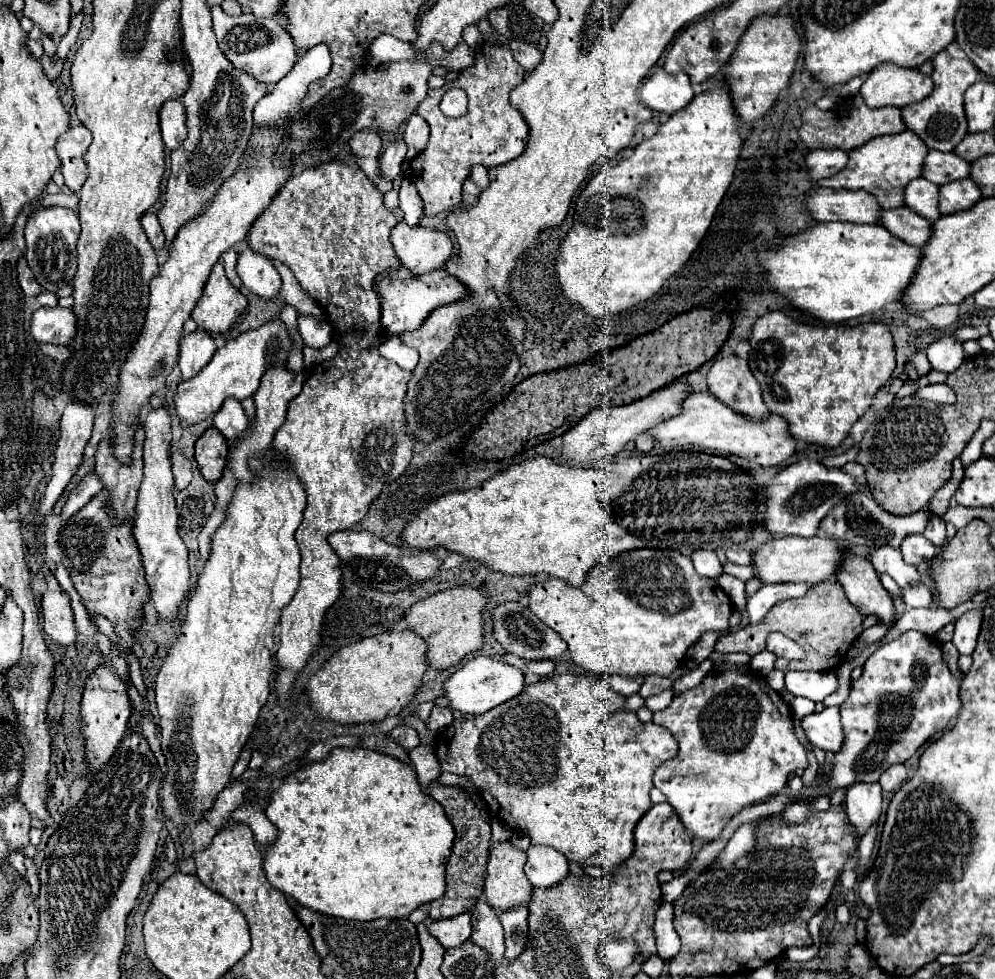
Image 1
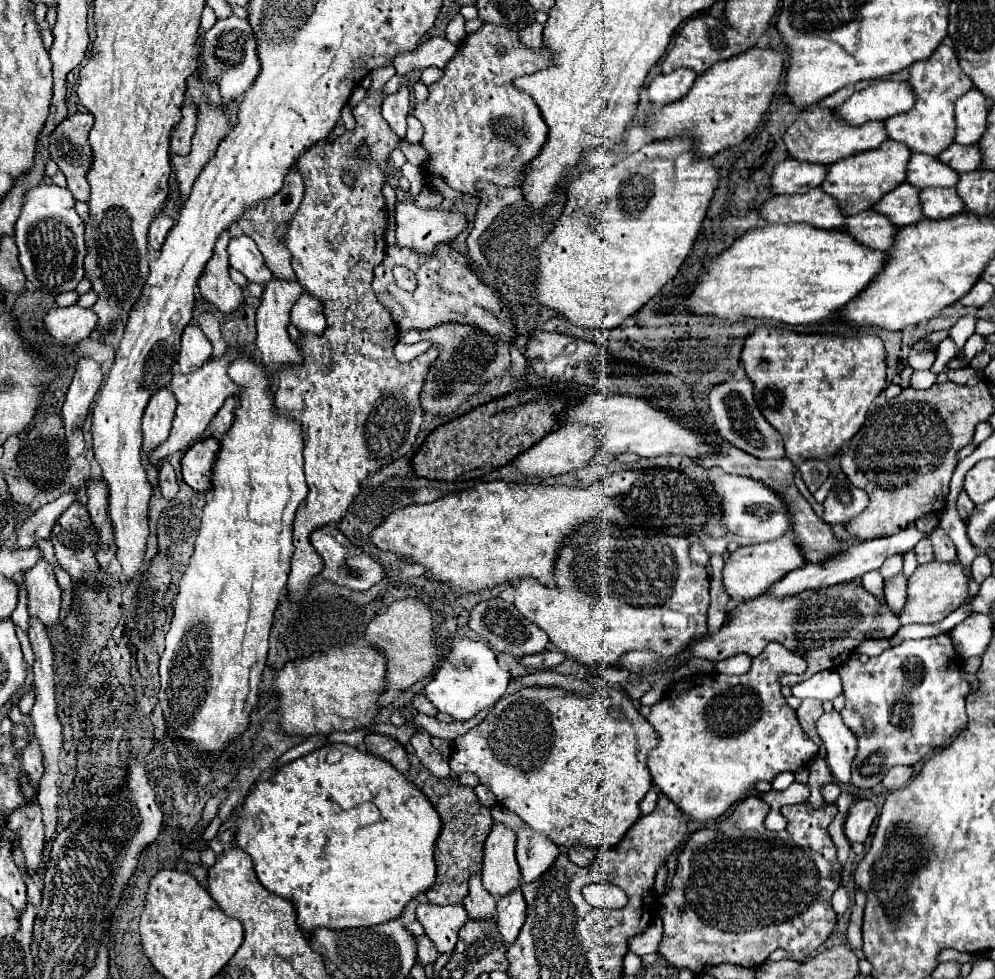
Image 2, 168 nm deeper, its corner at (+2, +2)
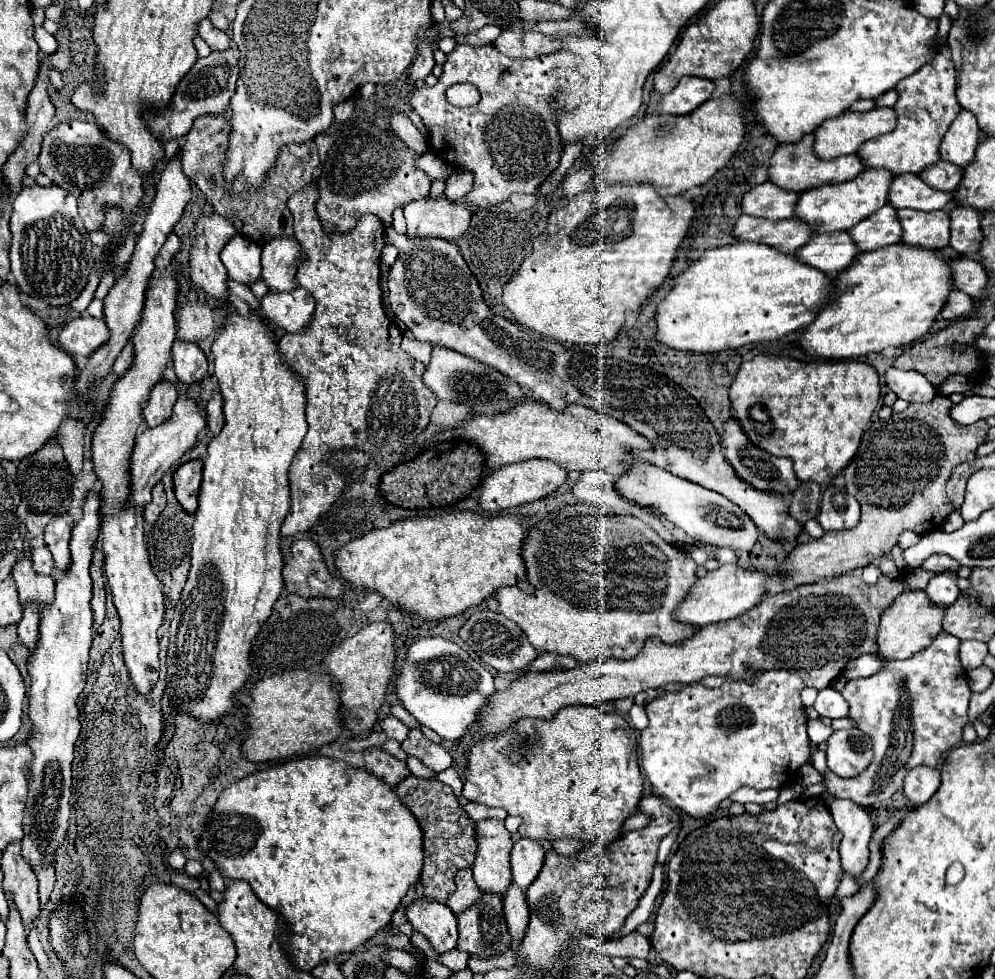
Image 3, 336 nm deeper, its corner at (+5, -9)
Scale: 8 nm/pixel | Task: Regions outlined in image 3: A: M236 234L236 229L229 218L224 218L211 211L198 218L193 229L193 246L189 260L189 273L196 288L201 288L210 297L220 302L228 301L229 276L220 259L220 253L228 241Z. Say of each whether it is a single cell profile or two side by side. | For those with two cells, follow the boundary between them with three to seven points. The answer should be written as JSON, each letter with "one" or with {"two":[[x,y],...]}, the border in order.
{"A":"one"}

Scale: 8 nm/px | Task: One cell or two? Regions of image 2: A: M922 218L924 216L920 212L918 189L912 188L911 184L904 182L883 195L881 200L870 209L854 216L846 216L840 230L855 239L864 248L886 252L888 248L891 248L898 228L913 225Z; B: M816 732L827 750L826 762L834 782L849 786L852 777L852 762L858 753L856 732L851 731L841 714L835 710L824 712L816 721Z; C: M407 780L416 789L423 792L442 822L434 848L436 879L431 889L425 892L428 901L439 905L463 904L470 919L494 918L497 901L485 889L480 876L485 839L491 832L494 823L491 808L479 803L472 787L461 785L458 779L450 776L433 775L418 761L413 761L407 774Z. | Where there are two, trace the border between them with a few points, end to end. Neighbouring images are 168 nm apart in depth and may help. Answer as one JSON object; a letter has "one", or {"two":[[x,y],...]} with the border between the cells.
{"A":{"two":[[870,209],[879,212],[894,226],[898,227]]},"B":"one","C":{"two":[[479,874],[475,872],[468,878],[467,893],[462,899],[462,903]]}}

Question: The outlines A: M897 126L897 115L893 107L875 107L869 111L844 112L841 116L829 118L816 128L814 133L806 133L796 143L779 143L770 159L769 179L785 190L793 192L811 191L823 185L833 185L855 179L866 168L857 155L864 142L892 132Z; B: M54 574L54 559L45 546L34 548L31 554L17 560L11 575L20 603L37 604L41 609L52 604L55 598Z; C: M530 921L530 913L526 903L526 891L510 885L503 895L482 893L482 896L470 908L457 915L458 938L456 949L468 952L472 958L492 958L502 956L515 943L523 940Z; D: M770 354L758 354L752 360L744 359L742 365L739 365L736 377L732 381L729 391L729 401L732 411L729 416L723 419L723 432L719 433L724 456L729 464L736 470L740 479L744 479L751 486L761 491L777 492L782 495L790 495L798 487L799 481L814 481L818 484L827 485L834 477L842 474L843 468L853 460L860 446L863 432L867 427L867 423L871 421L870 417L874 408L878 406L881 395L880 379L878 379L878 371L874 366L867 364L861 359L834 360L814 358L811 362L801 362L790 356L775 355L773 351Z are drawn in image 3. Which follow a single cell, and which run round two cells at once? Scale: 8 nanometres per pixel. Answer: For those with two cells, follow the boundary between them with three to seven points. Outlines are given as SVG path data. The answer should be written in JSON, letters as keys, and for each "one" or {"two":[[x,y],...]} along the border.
{"A":{"two":[[814,133],[813,151],[819,157],[830,158],[853,152],[856,153]]},"B":{"two":[[31,553],[32,567],[37,572],[53,575]]},"C":{"two":[[503,895],[503,918],[510,941],[513,944]]},"D":{"two":[[733,411],[747,437],[773,455],[787,457],[792,462],[793,472],[799,480]]}}

